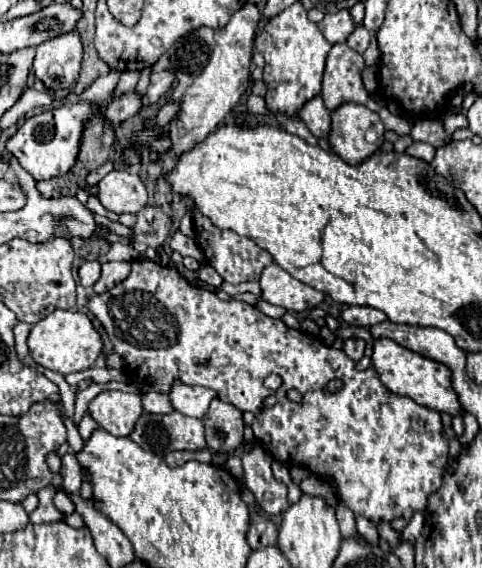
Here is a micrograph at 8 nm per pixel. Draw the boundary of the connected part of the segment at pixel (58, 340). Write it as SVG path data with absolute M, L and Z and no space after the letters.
M54 311L48 317L44 317L42 321L38 321L28 335L28 349L30 349L30 357L50 369L50 371L58 371L62 375L74 373L74 371L84 371L90 369L94 365L94 361L102 355L102 339L98 335L98 331L94 329L92 321L78 311Z

